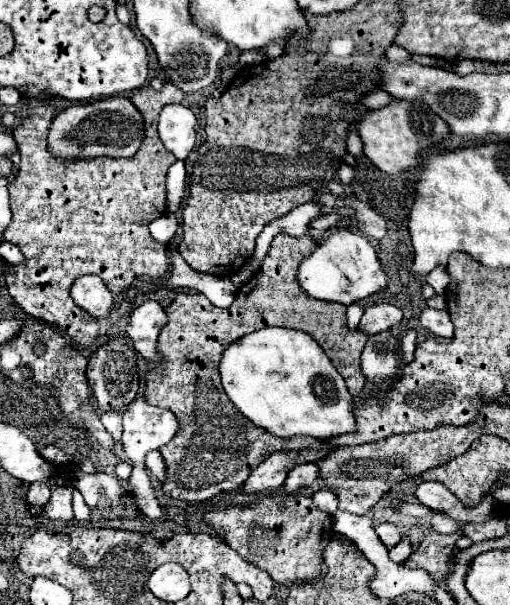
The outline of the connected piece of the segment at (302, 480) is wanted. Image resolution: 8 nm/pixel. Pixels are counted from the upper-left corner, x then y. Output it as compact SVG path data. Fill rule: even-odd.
M303 463L303 465L297 465L289 471L289 477L285 481L285 491L287 493L295 493L303 487L309 487L315 479L317 479L317 471L319 467L315 463Z

